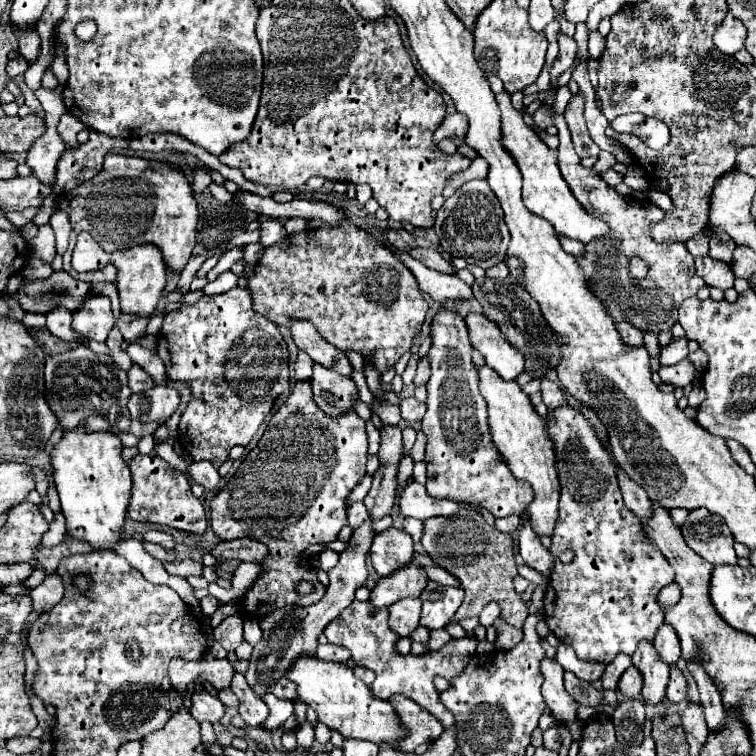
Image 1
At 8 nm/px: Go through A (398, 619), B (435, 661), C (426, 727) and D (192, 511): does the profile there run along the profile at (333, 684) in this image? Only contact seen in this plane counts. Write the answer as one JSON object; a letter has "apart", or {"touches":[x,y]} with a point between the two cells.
{"A":"apart","B":{"touches":[376,696]},"C":{"touches":[399,722]},"D":"apart"}

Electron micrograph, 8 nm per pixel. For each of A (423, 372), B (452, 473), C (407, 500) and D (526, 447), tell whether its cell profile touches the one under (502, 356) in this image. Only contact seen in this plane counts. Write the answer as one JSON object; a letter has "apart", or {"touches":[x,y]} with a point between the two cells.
{"A":"apart","B":{"touches":[468,334]},"C":"apart","D":{"touches":[497,373]}}

